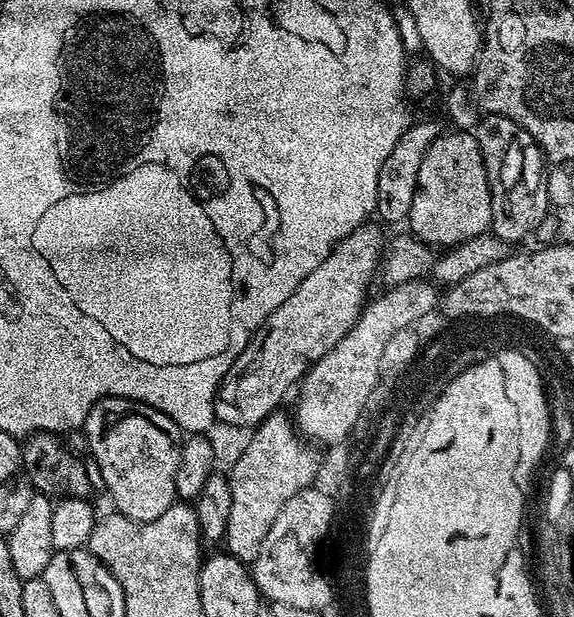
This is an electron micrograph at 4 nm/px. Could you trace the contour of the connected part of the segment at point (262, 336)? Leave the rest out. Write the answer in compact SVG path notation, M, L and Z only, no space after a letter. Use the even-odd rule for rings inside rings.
M369 226L356 227L350 235L341 239L327 261L318 265L304 279L303 285L299 285L299 289L295 289L295 293L291 293L291 297L287 297L287 301L283 301L283 305L279 305L279 309L275 309L275 313L271 313L271 317L267 317L267 321L251 337L243 353L239 353L235 365L231 365L225 374L221 389L217 392L215 413L218 424L226 423L229 427L249 427L248 429L258 427L268 415L282 406L285 394L300 384L305 378L305 372L319 361L319 357L326 355L331 348L339 345L339 341L343 341L343 337L347 337L370 298L369 286L372 285L373 278L378 278L383 262L383 239L381 243L380 233Z

